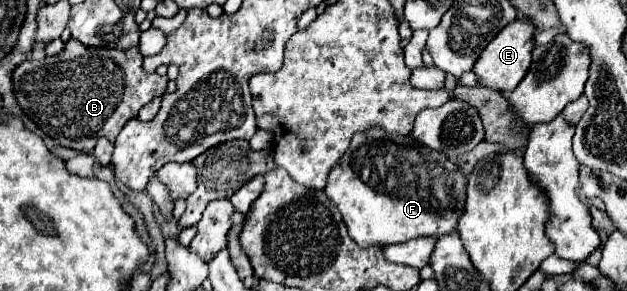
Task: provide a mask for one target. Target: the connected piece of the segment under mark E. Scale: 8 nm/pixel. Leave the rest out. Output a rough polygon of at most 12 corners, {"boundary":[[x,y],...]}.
{"boundary":[[512,21],[472,71],[478,85],[514,91],[530,67],[534,25]]}

